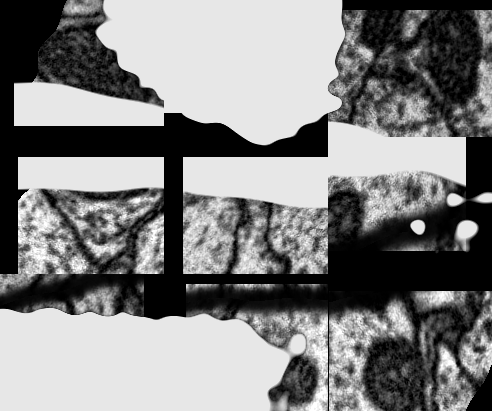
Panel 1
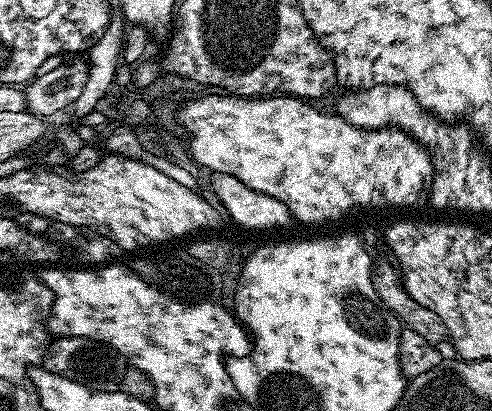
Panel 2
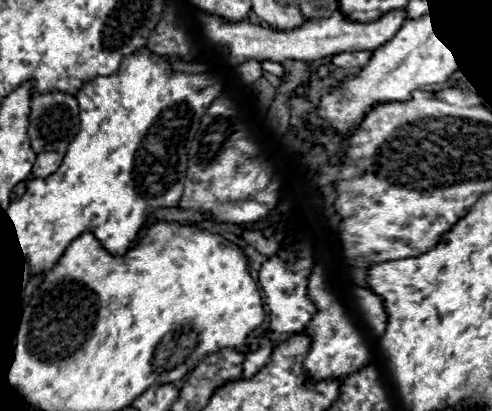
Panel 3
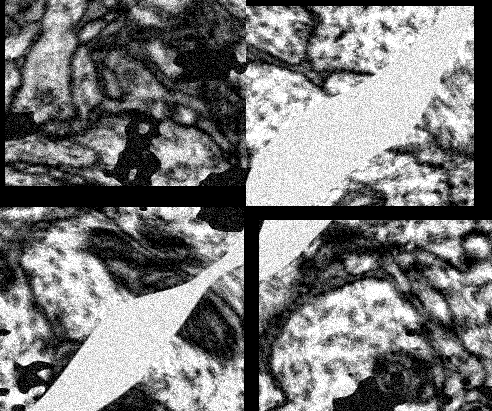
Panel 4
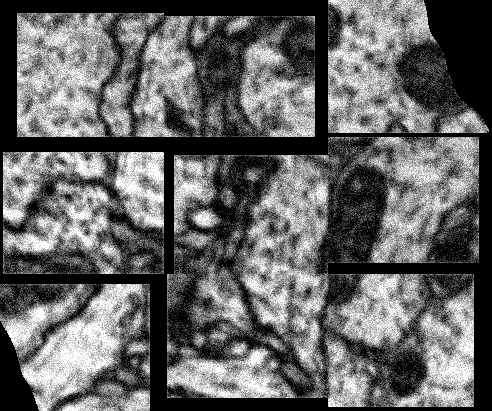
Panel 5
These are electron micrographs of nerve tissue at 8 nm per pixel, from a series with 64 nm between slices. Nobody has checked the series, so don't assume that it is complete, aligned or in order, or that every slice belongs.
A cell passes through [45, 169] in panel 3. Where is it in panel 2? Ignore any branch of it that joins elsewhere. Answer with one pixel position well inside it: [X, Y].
[135, 382]

